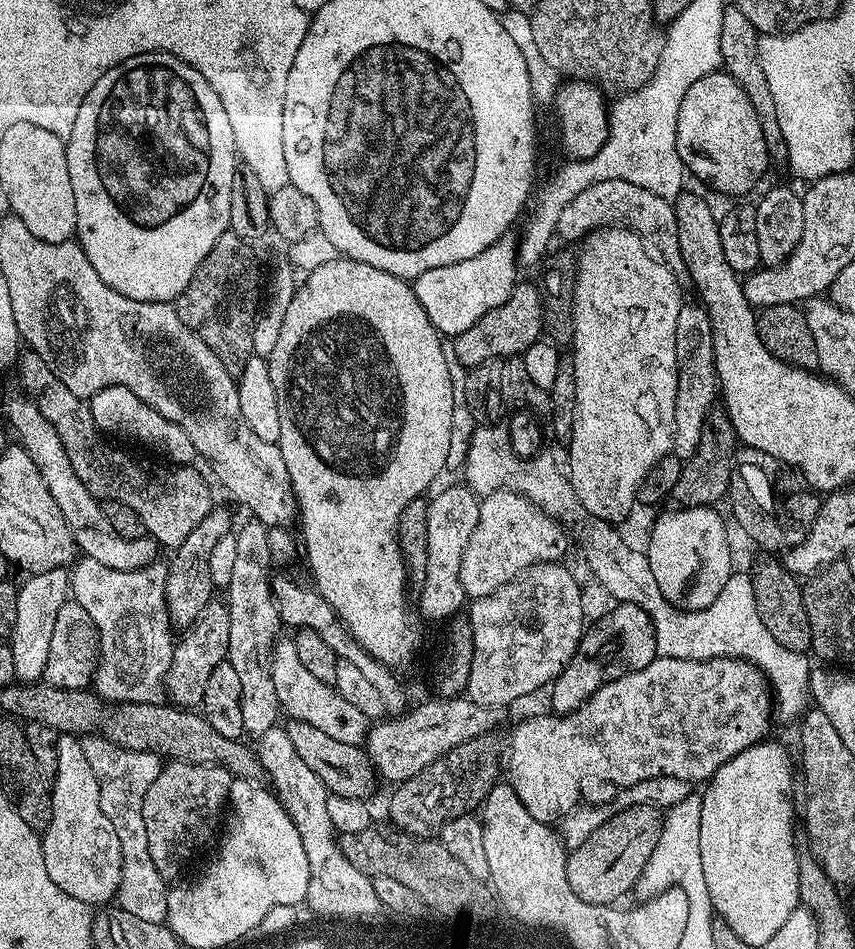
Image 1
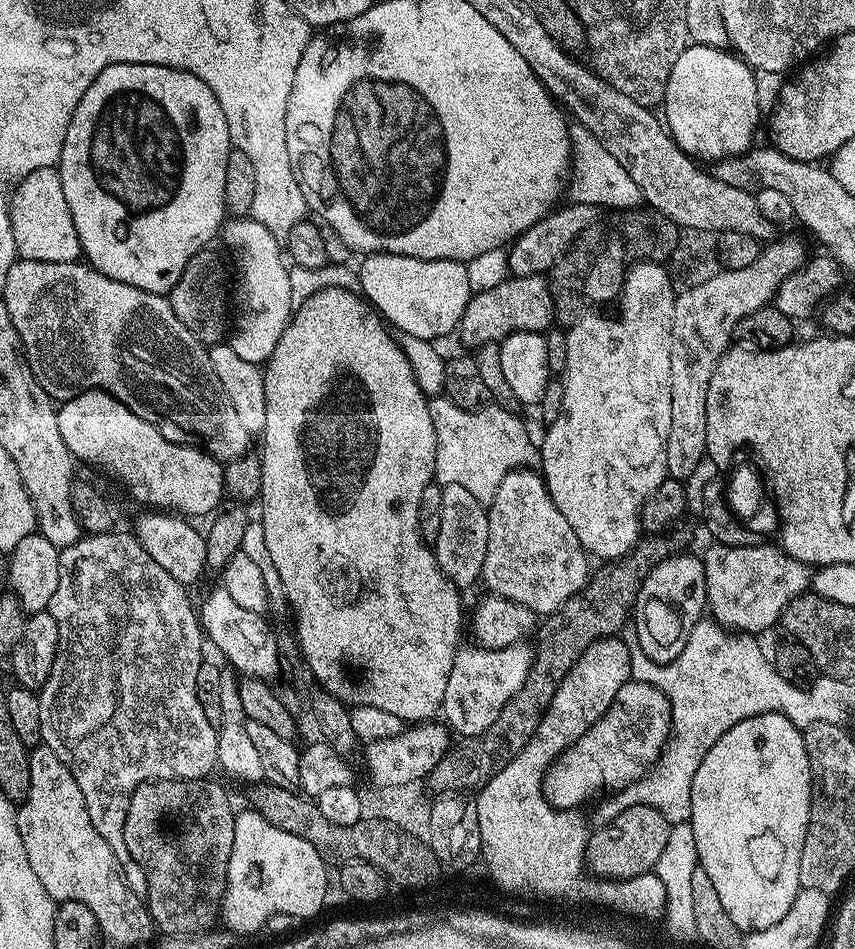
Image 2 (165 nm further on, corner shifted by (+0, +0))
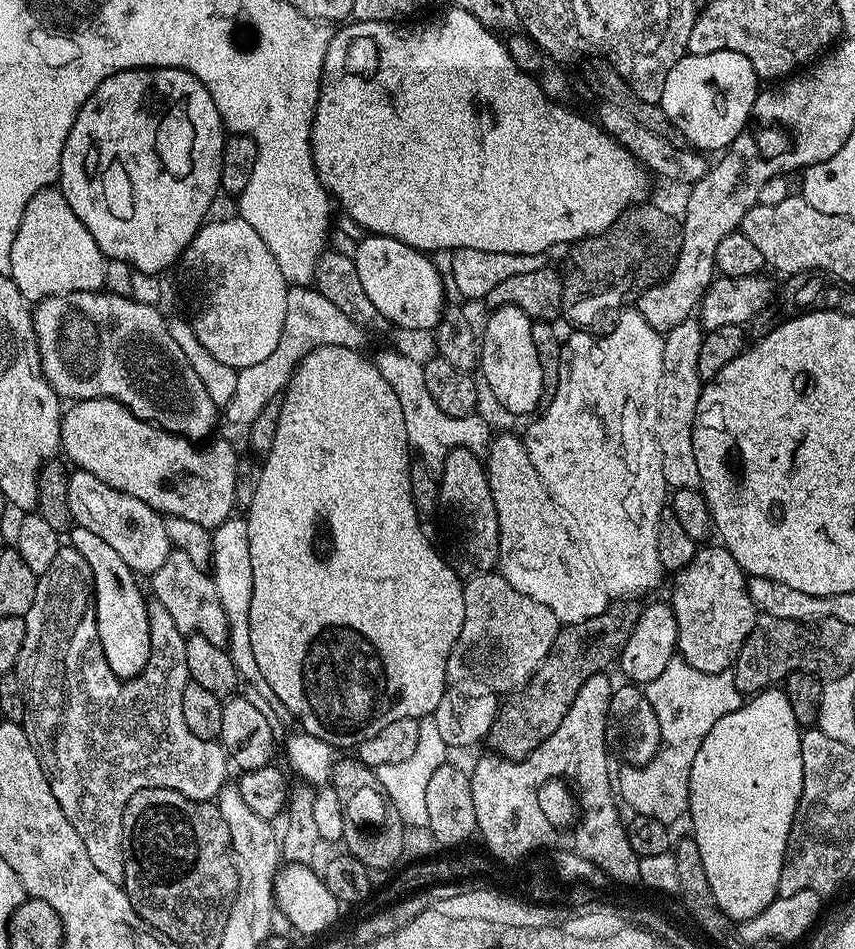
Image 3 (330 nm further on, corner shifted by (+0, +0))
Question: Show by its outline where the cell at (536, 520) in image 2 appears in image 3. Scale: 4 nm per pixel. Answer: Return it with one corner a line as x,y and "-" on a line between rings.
504,432
501,436
493,435
487,445
486,467
490,490
494,494
494,510
498,510
498,530
500,531
500,562
498,571
506,582
526,598
542,602
560,620
561,625
577,624
586,618
602,614
609,606
610,597
604,590
604,583
590,558
590,550
570,514
546,490
523,439
519,435
511,436

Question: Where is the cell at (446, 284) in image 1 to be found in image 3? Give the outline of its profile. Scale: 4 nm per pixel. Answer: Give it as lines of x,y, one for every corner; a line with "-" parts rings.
368,234
359,241
354,259
362,290
366,290
370,302
374,302
389,325
397,324
412,332
435,329
446,311
444,284
440,281
439,270
428,261
431,259
425,253
389,236

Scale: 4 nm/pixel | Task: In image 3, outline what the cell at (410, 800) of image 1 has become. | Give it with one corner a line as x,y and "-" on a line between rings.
616,598
602,614
586,618
577,624
565,624
554,638
548,656
538,670
524,683
524,687
511,693
508,700
499,705
496,721
486,737
491,751
506,760
524,760
535,748
542,746
566,718
570,702
578,698
582,682
591,676
599,676
619,661
626,642
632,640
632,631
642,611
641,601
636,598

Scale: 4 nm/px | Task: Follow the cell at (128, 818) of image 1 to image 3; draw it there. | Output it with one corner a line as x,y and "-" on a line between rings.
61,546
58,554
54,554
54,562
50,562
50,570
39,573
36,581
36,593
34,594
34,606
30,606
30,610
23,617
26,634
22,642
22,650
18,650
14,675
20,679
20,685
24,691
26,724
30,729
32,744
36,747
36,753
42,762
42,770
50,782
50,790
54,790
54,798
58,798
58,802
62,806
62,814
66,814
70,826
74,826
74,830
78,830
78,838
82,838
82,846
86,846
86,854
90,854
90,862
94,862
94,867
106,878
110,878
110,882
123,885
122,818
126,810
126,802
130,802
130,798
138,790
157,786
184,786
180,784
188,784
186,794
192,800
215,801
221,790
229,783
230,757
225,752
224,747
217,741
203,740
198,738
198,734
190,734
190,726
186,726
186,718
182,718
182,690
186,690
186,686
190,683
188,667
186,666
186,637
180,633
178,626
174,626
174,618
170,618
166,606
155,602
149,603
150,658
142,670
142,674
138,674
132,680
123,681
119,676
115,676
106,662
96,629
96,595
92,585
92,571
86,558
82,558
82,554
78,554
78,550
71,546

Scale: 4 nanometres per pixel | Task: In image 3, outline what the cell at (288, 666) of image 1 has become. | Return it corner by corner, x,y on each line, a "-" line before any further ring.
173,550
166,558
166,562
162,562
162,566
158,566
158,570
151,573
150,580
152,580
152,592
156,595
153,596
155,603
166,606
166,610
170,613
170,618
174,618
174,626
178,626
178,630
184,637
201,636
215,644
227,645
228,619
218,602
218,592
212,577
205,569
194,566
185,553

